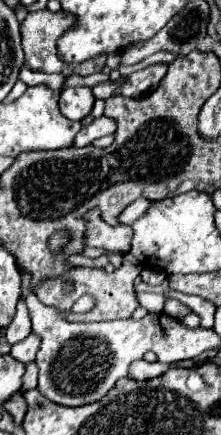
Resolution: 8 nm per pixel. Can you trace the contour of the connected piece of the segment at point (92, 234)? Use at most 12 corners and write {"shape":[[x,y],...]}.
{"shape":[[98,209],[84,213],[84,247],[130,249],[132,227],[108,225]]}

